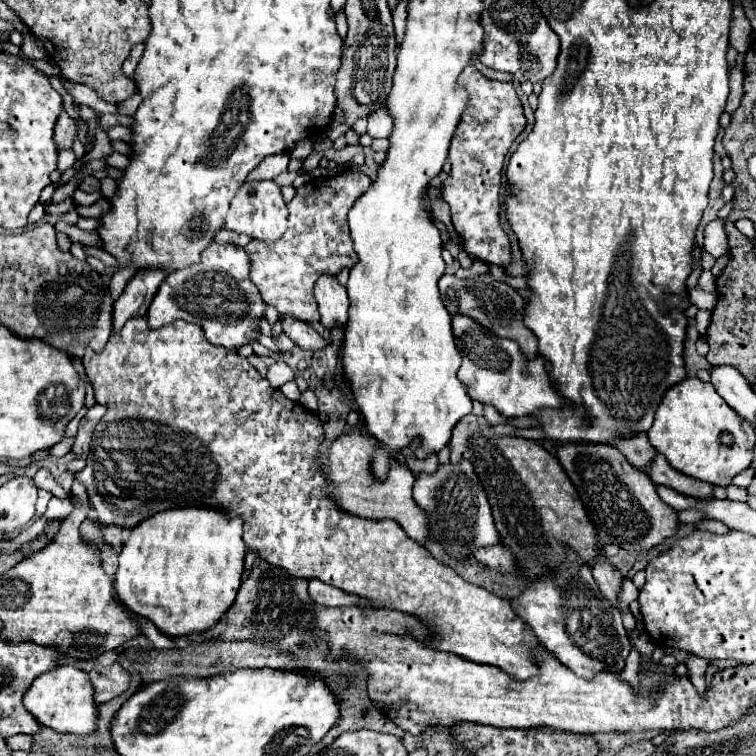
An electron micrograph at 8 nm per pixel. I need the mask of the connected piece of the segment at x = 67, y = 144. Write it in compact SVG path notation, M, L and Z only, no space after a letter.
M61 113L55 123L55 133L53 133L57 149L71 149L75 141L75 133L77 133L75 119L69 117L67 113Z

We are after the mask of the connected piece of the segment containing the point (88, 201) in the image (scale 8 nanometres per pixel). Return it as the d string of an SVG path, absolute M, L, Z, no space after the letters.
M75 191L73 193L73 199L77 205L93 205L97 199L101 197L101 193L85 193L85 191Z

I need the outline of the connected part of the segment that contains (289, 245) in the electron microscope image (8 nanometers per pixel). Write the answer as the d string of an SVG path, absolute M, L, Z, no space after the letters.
M359 169L313 179L299 187L289 203L289 229L285 235L271 245L251 241L245 247L251 261L249 279L267 305L273 305L283 315L295 315L299 321L319 321L313 285L321 273L337 275L343 267L357 263L349 237L347 213L369 185L371 179Z

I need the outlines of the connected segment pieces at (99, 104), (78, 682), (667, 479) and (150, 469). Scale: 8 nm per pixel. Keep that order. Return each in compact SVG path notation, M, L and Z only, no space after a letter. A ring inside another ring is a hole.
M59 77L59 81L63 83L65 91L73 97L75 103L79 103L79 105L87 105L87 107L91 107L91 109L97 111L97 113L111 113L111 115L117 115L117 113L119 113L119 107L117 107L117 105L113 105L113 103L105 103L103 99L99 99L97 93L95 93L91 87L73 83L73 81L65 79L65 77Z
M59 665L33 681L33 685L23 697L23 703L27 711L31 711L31 715L45 727L51 727L61 733L91 735L91 731L95 731L95 725L99 721L99 705L95 703L93 695L95 695L93 683L83 669L71 665Z
M655 455L655 459L647 465L647 475L653 479L655 485L665 485L671 487L683 495L697 497L697 499L709 499L713 487L709 483L703 483L699 479L691 479L689 475L683 475L675 471L663 455Z
M131 317L123 325L123 329L107 341L103 351L99 351L99 353L93 351L93 349L85 351L83 367L85 367L85 373L89 377L93 389L95 389L97 403L107 407L107 411L111 413L109 417L103 417L99 421L99 425L93 433L91 451L87 455L87 467L83 471L75 473L75 479L79 479L87 487L89 497L91 497L91 505L99 513L101 523L107 523L107 525L115 523L115 525L123 525L123 527L135 527L143 519L147 519L147 517L151 517L151 515L155 515L163 509L169 509L169 507L179 507L179 505L219 507L219 509L227 511L229 515L241 515L243 517L243 541L245 541L249 551L259 551L259 557L263 557L271 565L287 569L293 577L305 577L305 579L317 577L323 583L339 587L347 593L357 593L361 597L367 597L367 599L375 601L377 607L397 609L397 611L403 611L403 613L417 615L423 623L427 623L435 631L435 641L431 641L429 645L439 649L439 651L451 651L451 653L461 655L461 657L465 657L469 661L475 661L475 663L487 663L487 665L501 667L513 679L529 679L537 673L537 669L531 661L529 649L533 649L539 641L537 641L535 633L531 631L531 627L527 627L527 623L523 623L523 619L517 617L515 609L509 607L509 599L501 599L495 593L489 593L487 589L481 589L481 587L471 585L465 579L461 579L451 567L439 563L423 545L409 539L407 533L393 519L371 521L371 519L355 517L355 515L339 509L339 505L329 497L329 491L327 491L329 489L329 479L325 477L325 473L321 469L321 463L317 461L319 459L317 453L319 453L323 437L325 437L321 419L313 411L307 411L305 407L301 407L299 403L289 401L279 389L273 389L269 385L269 381L263 379L259 375L259 371L249 363L249 359L239 355L237 349L225 349L225 347L215 347L213 343L207 343L203 339L203 331L199 331L199 327L195 327L195 323L177 321L177 323L165 325L159 331L155 331L155 329L149 327L147 317ZM113 423L121 423L121 429L107 429Z

